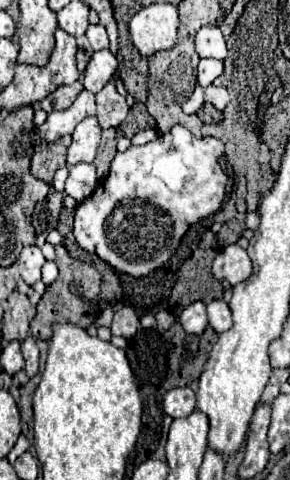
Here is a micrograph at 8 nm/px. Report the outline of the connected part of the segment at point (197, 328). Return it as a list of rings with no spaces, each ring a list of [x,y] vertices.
[[[194,301],[192,305],[188,305],[180,315],[178,315],[180,325],[184,327],[186,333],[192,335],[202,335],[204,329],[208,327],[208,319],[206,319],[206,305],[202,301]]]

